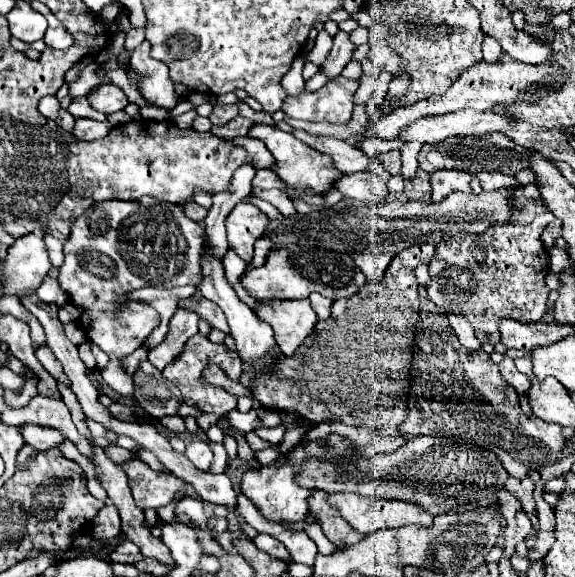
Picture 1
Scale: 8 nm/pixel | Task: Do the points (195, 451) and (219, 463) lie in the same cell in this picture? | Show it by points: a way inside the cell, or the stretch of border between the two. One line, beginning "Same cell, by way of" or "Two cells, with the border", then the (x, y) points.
Two cells, with the border (209, 442), (209, 446), (214, 454), (214, 460), (212, 462), (212, 466), (210, 467), (210, 471)

